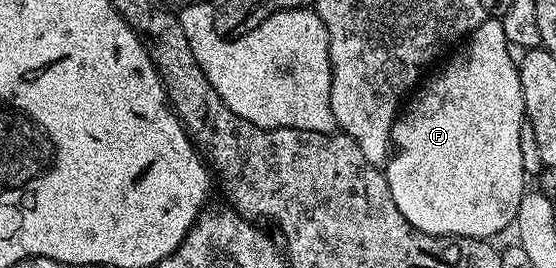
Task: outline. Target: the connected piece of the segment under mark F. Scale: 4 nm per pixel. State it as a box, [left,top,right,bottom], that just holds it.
[386,17,526,240]

